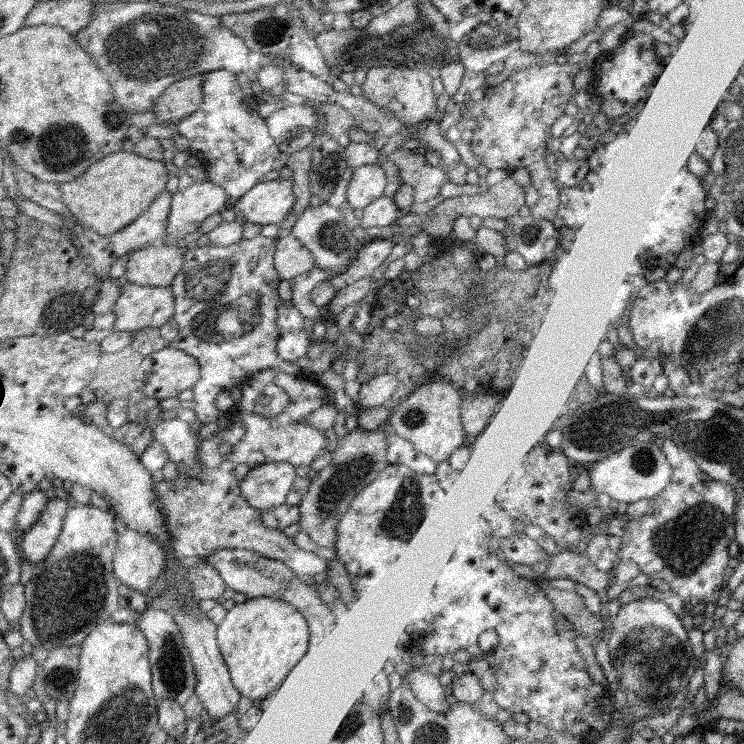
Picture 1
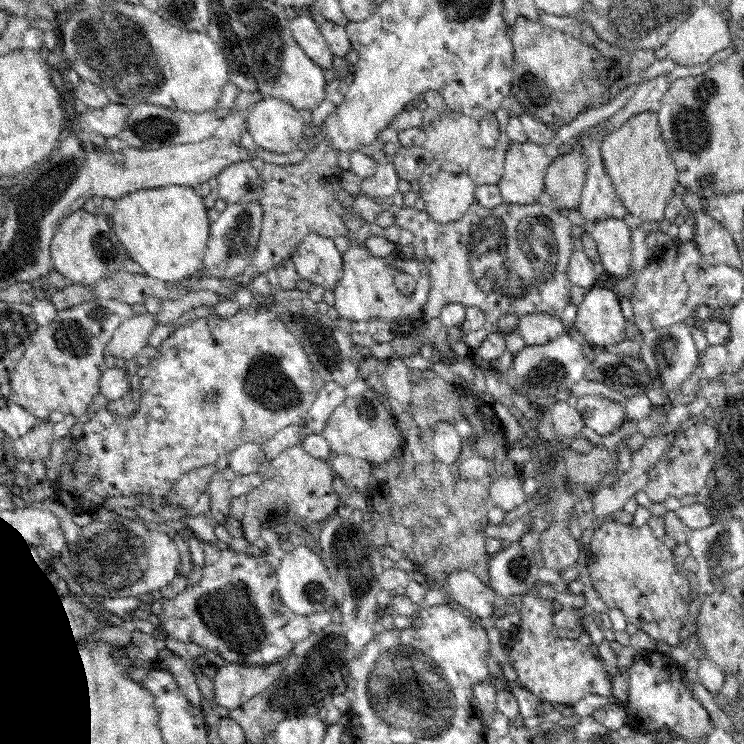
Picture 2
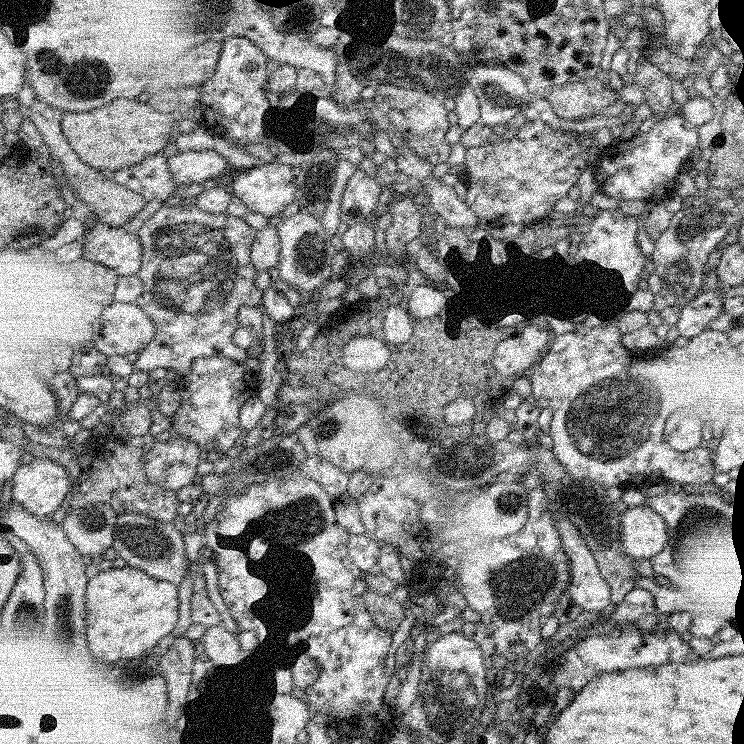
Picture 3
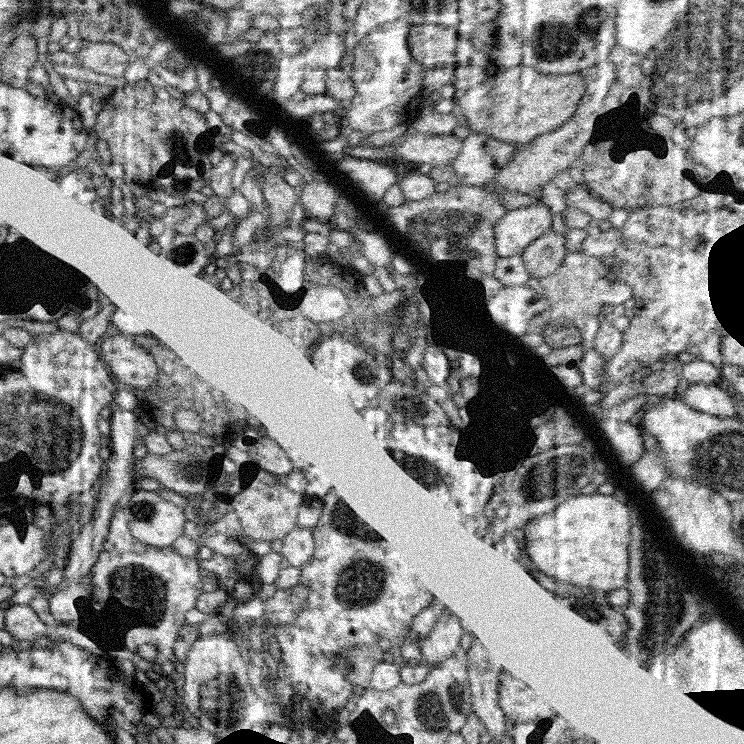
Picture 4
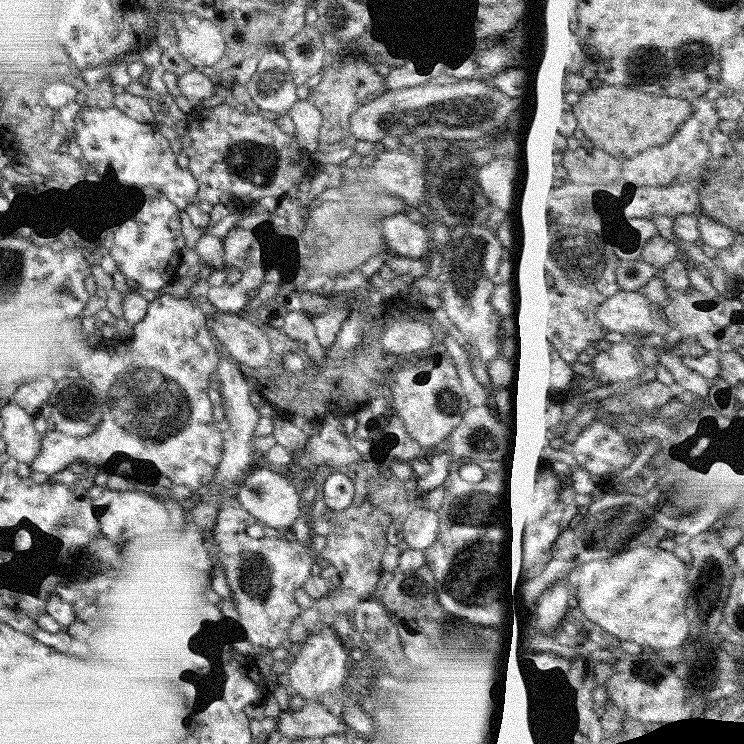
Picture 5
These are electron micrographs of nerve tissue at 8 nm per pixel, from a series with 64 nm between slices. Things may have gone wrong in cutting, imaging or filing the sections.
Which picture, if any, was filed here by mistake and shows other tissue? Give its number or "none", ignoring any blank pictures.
none

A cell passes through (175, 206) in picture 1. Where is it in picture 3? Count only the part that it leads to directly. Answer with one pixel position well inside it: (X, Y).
(189, 167)

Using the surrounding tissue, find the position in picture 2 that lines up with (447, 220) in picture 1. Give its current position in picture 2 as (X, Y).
(549, 484)

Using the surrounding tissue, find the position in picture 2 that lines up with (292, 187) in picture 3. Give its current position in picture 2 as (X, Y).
(605, 349)

